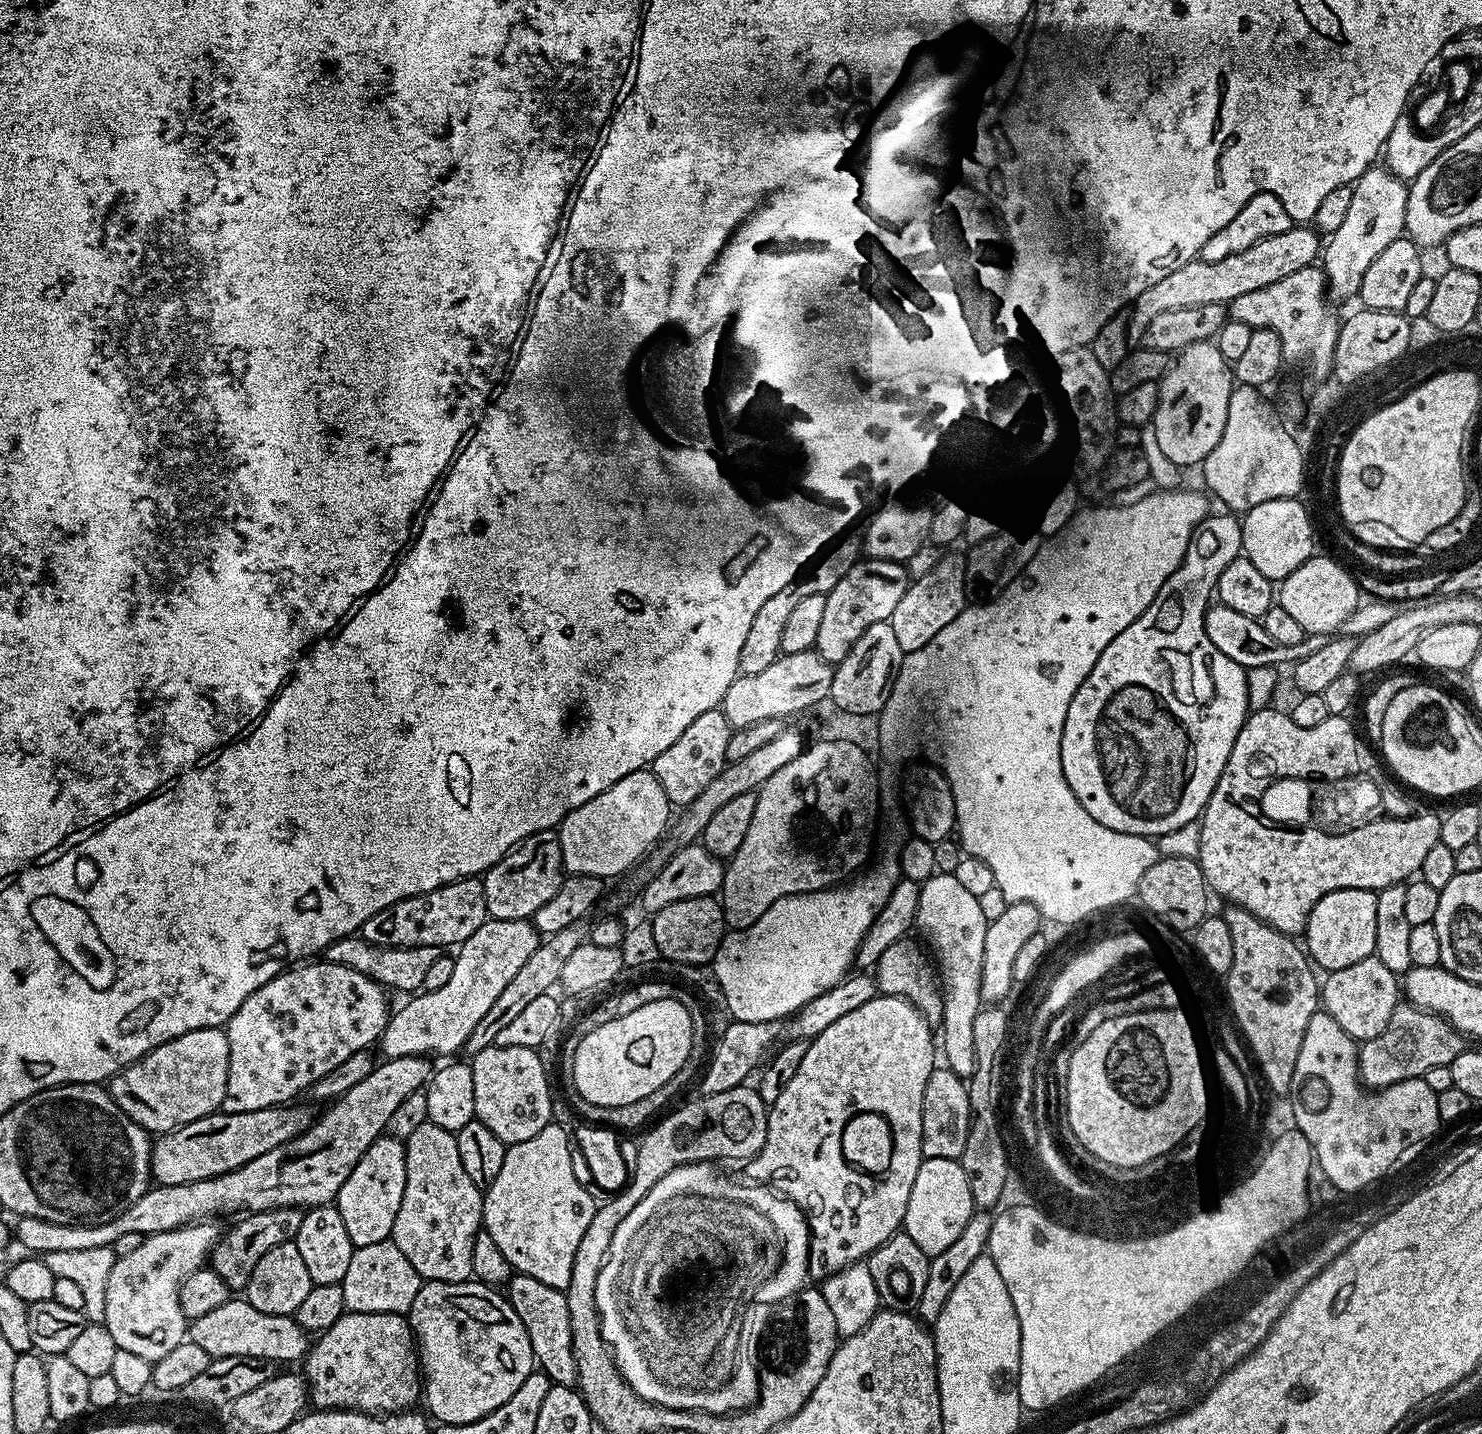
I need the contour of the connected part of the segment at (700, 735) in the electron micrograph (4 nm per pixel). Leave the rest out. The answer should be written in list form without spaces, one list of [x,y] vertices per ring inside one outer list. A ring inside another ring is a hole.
[[[720,708],[706,710],[699,718],[694,718],[682,738],[670,746],[670,750],[662,750],[658,758],[650,766],[658,782],[662,782],[662,790],[666,790],[668,803],[673,806],[687,806],[693,804],[700,797],[702,790],[722,774],[724,765],[728,763],[726,748],[730,746],[730,738],[734,729],[732,723],[724,717]],[[680,804],[680,805],[679,805]]]

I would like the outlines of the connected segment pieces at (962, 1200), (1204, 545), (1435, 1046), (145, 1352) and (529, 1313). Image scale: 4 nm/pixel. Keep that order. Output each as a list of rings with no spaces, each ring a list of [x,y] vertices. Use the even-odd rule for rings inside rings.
[[[950,1158],[921,1159],[918,1178],[914,1178],[914,1190],[910,1190],[910,1202],[906,1202],[906,1214],[902,1225],[903,1235],[914,1238],[918,1250],[929,1256],[942,1254],[966,1230],[974,1205],[970,1194],[970,1182],[959,1160]]]
[[[1214,514],[1205,519],[1193,535],[1192,540],[1189,541],[1187,554],[1184,556],[1178,572],[1175,572],[1168,580],[1166,585],[1167,595],[1159,601],[1158,607],[1155,609],[1155,612],[1157,611],[1156,617],[1154,617],[1154,612],[1147,623],[1133,624],[1131,628],[1127,628],[1122,634],[1118,634],[1118,638],[1114,638],[1114,642],[1104,651],[1102,658],[1097,662],[1092,673],[1088,675],[1088,681],[1080,687],[1080,692],[1072,703],[1072,711],[1068,714],[1068,721],[1064,727],[1064,737],[1062,738],[1064,782],[1068,789],[1074,790],[1073,797],[1078,798],[1078,802],[1082,802],[1086,814],[1090,814],[1090,818],[1102,822],[1102,826],[1106,826],[1110,830],[1122,834],[1157,838],[1170,834],[1172,831],[1178,830],[1179,827],[1186,826],[1187,823],[1199,821],[1204,807],[1208,804],[1210,794],[1230,758],[1230,750],[1234,746],[1245,720],[1250,715],[1248,672],[1242,666],[1238,666],[1238,662],[1226,658],[1226,654],[1222,654],[1222,650],[1218,650],[1218,646],[1214,646],[1214,642],[1210,642],[1210,634],[1206,634],[1206,622],[1204,621],[1210,607],[1210,599],[1208,600],[1206,591],[1197,591],[1192,588],[1192,580],[1200,580],[1203,578],[1204,572],[1212,572],[1208,576],[1208,588],[1214,590],[1226,567],[1230,566],[1231,562],[1234,562],[1243,553],[1243,547],[1244,528],[1238,516],[1236,518]]]
[[[1401,1002],[1396,1005],[1394,1014],[1390,1014],[1386,1030],[1382,1030],[1378,1038],[1363,1041],[1359,1048],[1360,1053],[1354,1057],[1354,1063],[1360,1083],[1365,1089],[1379,1090],[1403,1080],[1419,1080],[1426,1074],[1426,1070],[1434,1070],[1434,1066],[1452,1064],[1454,1058],[1466,1050],[1466,1040],[1455,1026],[1441,1016]]]
[[[196,1222],[186,1228],[175,1228],[145,1236],[135,1251],[125,1256],[117,1256],[110,1270],[106,1285],[105,1320],[106,1330],[114,1338],[117,1348],[138,1354],[153,1362],[166,1358],[174,1346],[183,1344],[190,1327],[190,1321],[182,1314],[180,1305],[180,1287],[186,1277],[194,1270],[205,1267],[212,1247],[220,1239],[221,1229],[216,1229],[212,1222]]]
[[[516,1274],[506,1285],[506,1298],[514,1314],[518,1314],[522,1326],[526,1326],[532,1359],[539,1371],[545,1372],[553,1384],[576,1388],[578,1366],[574,1362],[574,1346],[570,1338],[570,1308],[566,1306],[563,1291],[554,1286],[546,1286],[546,1282],[538,1282],[538,1278]]]

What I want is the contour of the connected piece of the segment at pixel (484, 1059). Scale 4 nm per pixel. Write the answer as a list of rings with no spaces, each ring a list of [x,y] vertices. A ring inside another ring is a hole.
[[[522,1046],[490,1047],[471,1057],[474,1074],[474,1106],[481,1120],[507,1146],[534,1138],[553,1119],[552,1092],[544,1073],[541,1053]]]

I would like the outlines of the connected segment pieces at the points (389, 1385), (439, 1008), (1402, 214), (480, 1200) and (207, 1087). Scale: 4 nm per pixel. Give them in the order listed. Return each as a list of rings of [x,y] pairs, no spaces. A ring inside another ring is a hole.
[[[345,1311],[334,1326],[315,1337],[302,1361],[306,1392],[317,1409],[356,1410],[369,1414],[391,1414],[411,1409],[422,1396],[422,1376],[418,1371],[418,1345],[407,1315],[398,1313],[356,1313]]]
[[[489,918],[470,938],[466,938],[459,945],[454,956],[454,972],[446,986],[439,987],[433,992],[421,991],[413,995],[400,1009],[393,1011],[388,1017],[388,1025],[378,1041],[387,1059],[406,1058],[407,1056],[423,1056],[425,1058],[448,1058],[451,1052],[456,1052],[465,1047],[467,1039],[478,1024],[489,1013],[490,1006],[497,1001],[499,994],[513,981],[514,974],[518,973],[530,956],[538,950],[542,941],[540,932],[532,925],[531,919],[527,920],[494,920]]]
[[[1373,166],[1357,178],[1352,188],[1350,211],[1342,226],[1327,237],[1322,248],[1322,269],[1327,287],[1340,300],[1359,297],[1362,276],[1370,262],[1390,246],[1390,242],[1401,239],[1406,229],[1406,204],[1409,185],[1398,179],[1387,166]]]
[[[425,1122],[404,1140],[404,1153],[406,1182],[390,1239],[424,1282],[471,1281],[470,1254],[474,1254],[474,1242],[482,1230],[484,1197],[481,1185],[475,1184],[462,1167],[455,1135],[442,1130],[442,1126]]]
[[[223,1027],[190,1030],[190,1034],[167,1040],[142,1059],[121,1068],[106,1087],[133,1122],[150,1134],[163,1134],[208,1116],[223,1105],[228,1095],[229,1062],[228,1034]]]

